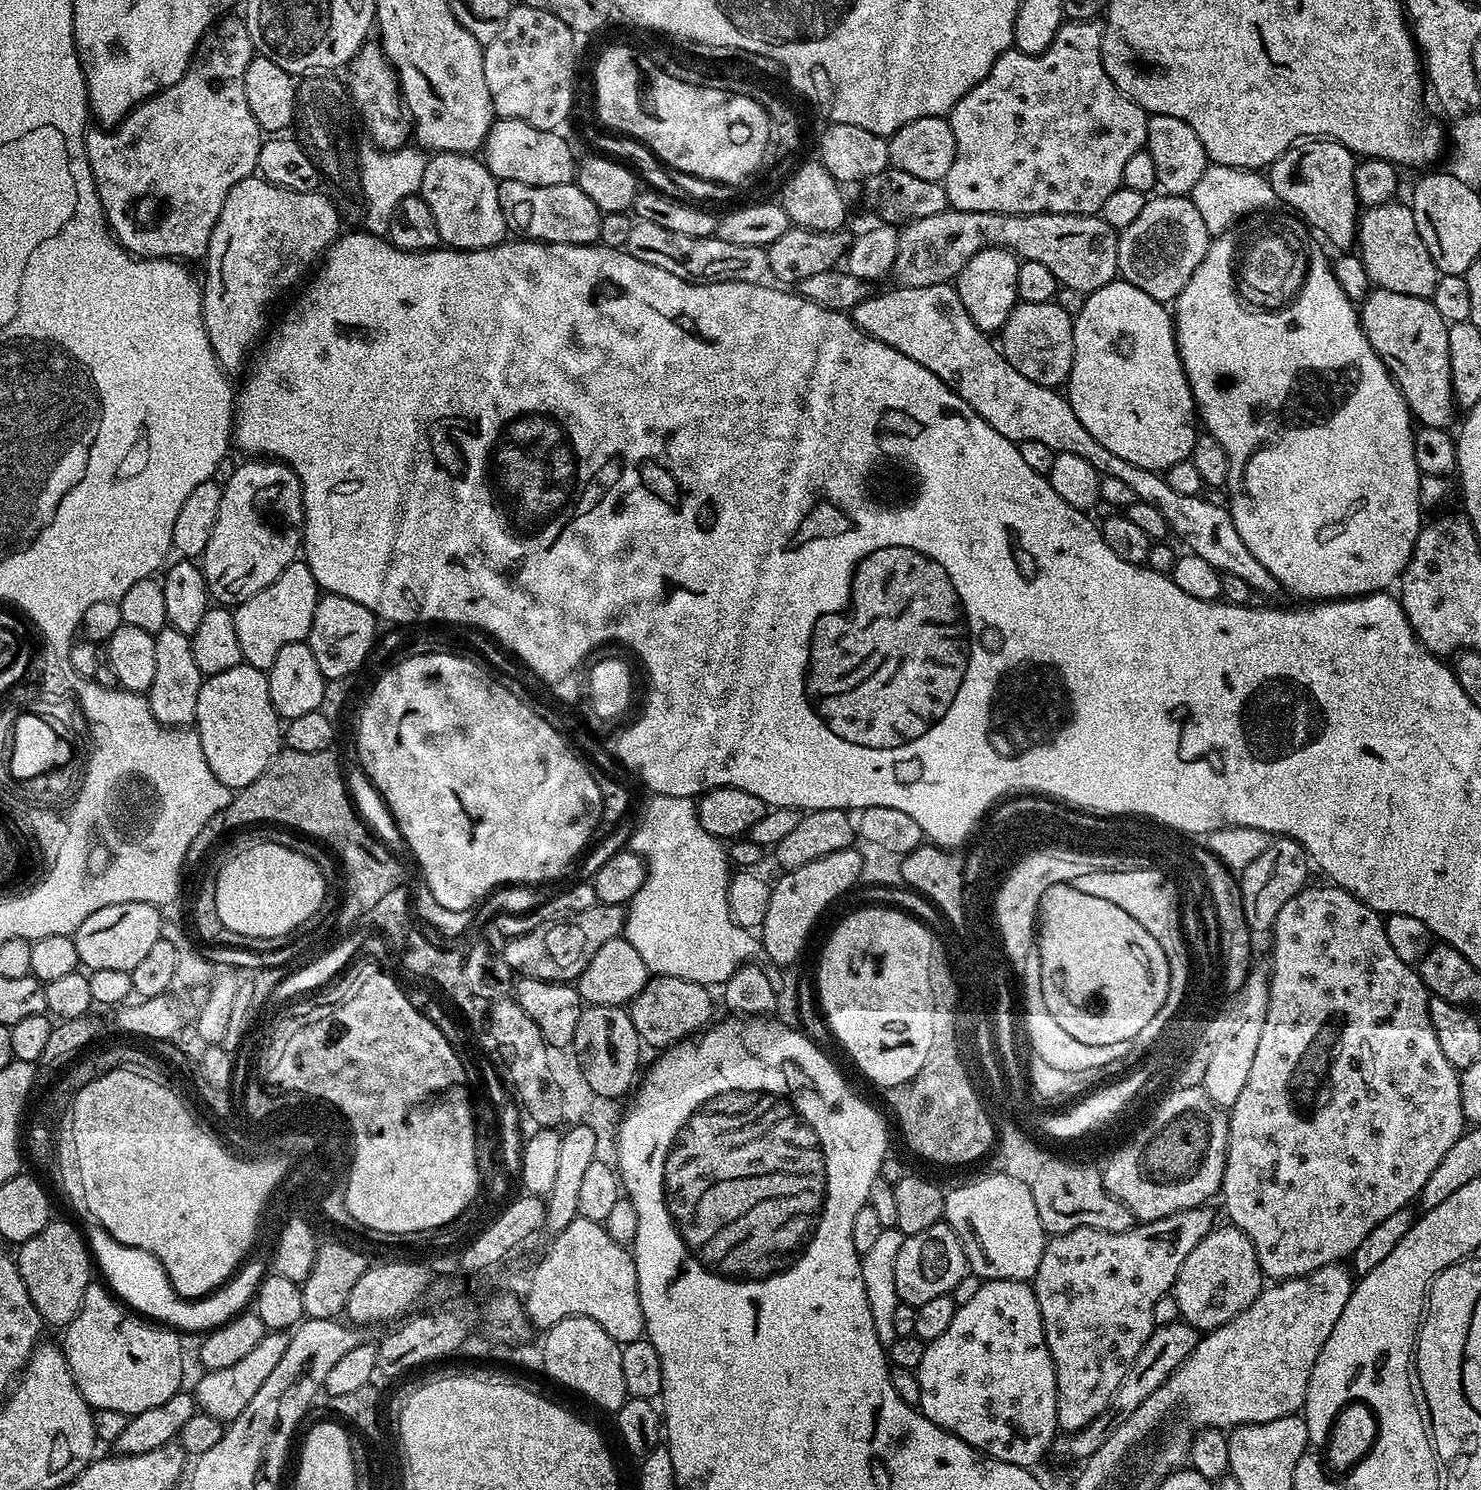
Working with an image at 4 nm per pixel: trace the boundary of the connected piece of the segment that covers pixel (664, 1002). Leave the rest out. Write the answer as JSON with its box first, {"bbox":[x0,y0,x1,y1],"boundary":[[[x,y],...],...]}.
{"bbox":[627,975,713,1050],"boundary":[[[653,975],[647,986],[634,997],[627,1013],[641,1041],[647,1047],[649,1044],[655,1050],[663,1050],[699,1033],[713,1019],[712,996],[708,992],[711,991],[705,985],[686,978]]]}

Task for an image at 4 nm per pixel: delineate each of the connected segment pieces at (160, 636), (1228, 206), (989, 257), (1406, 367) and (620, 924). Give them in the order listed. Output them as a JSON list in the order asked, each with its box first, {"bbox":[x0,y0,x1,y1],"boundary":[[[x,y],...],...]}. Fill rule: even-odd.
[{"bbox":[146,626,202,726],"boundary":[[[165,626],[155,633],[154,642],[154,682],[148,688],[146,699],[154,718],[159,724],[169,726],[192,726],[196,723],[198,690],[202,677],[194,662],[194,650],[189,633]]]},{"bbox":[1190,163,1277,238],"boundary":[[[1209,163],[1202,178],[1198,178],[1198,182],[1192,188],[1190,198],[1194,206],[1198,206],[1198,214],[1202,214],[1202,222],[1206,222],[1206,230],[1216,238],[1225,235],[1229,231],[1228,227],[1238,223],[1243,216],[1248,216],[1251,212],[1260,212],[1263,208],[1277,203],[1267,175],[1256,170],[1231,168],[1213,163]]]},{"bbox":[954,247,1020,334],"boundary":[[[998,247],[984,248],[956,275],[954,287],[958,298],[962,298],[962,306],[966,306],[966,314],[974,318],[974,326],[989,334],[996,334],[1003,329],[1006,318],[1010,318],[1013,308],[1018,303],[1016,283],[1020,260],[1015,252]]]},{"bbox":[1359,288,1454,428],"boundary":[[[1376,288],[1369,292],[1368,297],[1359,305],[1360,325],[1366,334],[1366,338],[1370,342],[1370,346],[1374,346],[1374,350],[1380,356],[1380,361],[1388,368],[1388,372],[1392,375],[1392,379],[1396,381],[1400,392],[1404,396],[1404,401],[1408,403],[1413,417],[1423,427],[1426,428],[1448,428],[1452,420],[1452,408],[1454,409],[1454,397],[1452,395],[1452,379],[1450,378],[1450,342],[1448,341],[1448,321],[1442,318],[1442,314],[1438,314],[1438,310],[1432,305],[1431,299],[1423,296],[1411,296],[1410,294],[1394,294],[1394,290],[1386,290],[1385,288]]]},{"bbox":[502,903,625,982],"boundary":[[[597,903],[585,911],[571,913],[566,919],[559,919],[562,920],[560,922],[545,922],[525,935],[507,939],[502,947],[502,955],[519,975],[542,981],[572,982],[579,979],[582,970],[603,943],[615,940],[623,933],[625,915],[623,905]]]}]

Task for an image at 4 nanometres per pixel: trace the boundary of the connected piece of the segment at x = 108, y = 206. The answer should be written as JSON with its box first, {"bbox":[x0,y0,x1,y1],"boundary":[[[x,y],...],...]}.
{"bbox":[84,14,262,262],"boundary":[[[236,14],[225,15],[205,32],[186,74],[174,86],[145,98],[114,130],[96,126],[84,137],[104,217],[118,243],[134,256],[175,258],[181,262],[207,257],[210,234],[226,194],[242,178],[257,171],[262,133],[250,114],[244,89],[246,66],[250,66],[254,49],[247,24],[239,15],[232,15]]]}

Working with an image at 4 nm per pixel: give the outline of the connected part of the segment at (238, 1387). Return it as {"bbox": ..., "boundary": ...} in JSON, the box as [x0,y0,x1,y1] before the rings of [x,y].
{"bbox":[194,1331,288,1422],"boundary":[[[265,1331],[262,1342],[258,1342],[258,1346],[254,1346],[254,1350],[250,1350],[250,1354],[246,1354],[246,1358],[242,1358],[242,1362],[234,1362],[232,1368],[223,1368],[213,1372],[205,1371],[204,1377],[197,1382],[196,1388],[194,1387],[199,1411],[210,1414],[221,1422],[236,1420],[238,1414],[242,1414],[242,1410],[246,1410],[246,1406],[250,1406],[250,1398],[254,1398],[254,1394],[258,1394],[258,1390],[262,1390],[262,1382],[266,1382],[266,1378],[270,1378],[274,1366],[278,1366],[278,1362],[282,1362],[282,1354],[286,1354],[288,1337],[287,1331]]]}

